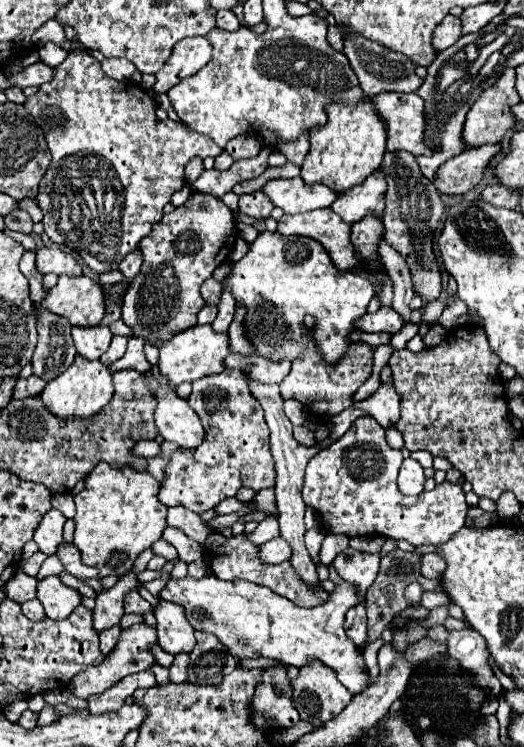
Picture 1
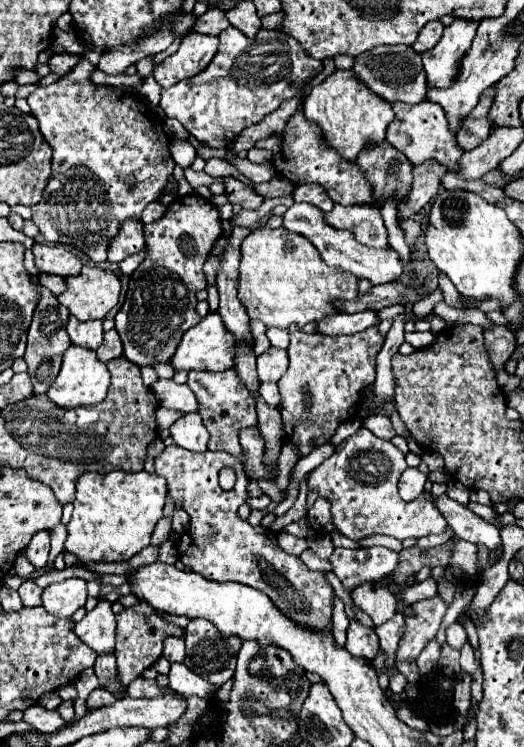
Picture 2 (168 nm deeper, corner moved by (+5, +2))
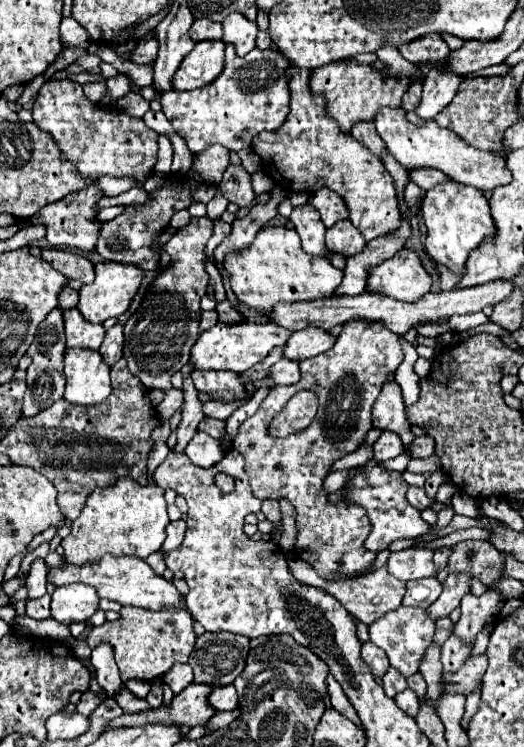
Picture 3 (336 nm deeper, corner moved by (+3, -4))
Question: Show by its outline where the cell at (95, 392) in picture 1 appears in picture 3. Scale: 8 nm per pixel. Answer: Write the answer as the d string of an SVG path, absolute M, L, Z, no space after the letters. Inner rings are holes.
M67 349L65 377L67 385L63 399L81 407L99 405L113 391L109 379L109 365L101 359L99 351Z

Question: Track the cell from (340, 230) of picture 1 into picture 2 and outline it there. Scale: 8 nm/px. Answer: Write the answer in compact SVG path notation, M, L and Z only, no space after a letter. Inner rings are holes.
M295 203L293 207L289 207L287 213L285 213L283 227L287 231L293 231L293 233L299 233L299 235L307 237L319 249L323 261L329 267L341 267L341 269L353 273L359 279L367 279L371 285L393 283L403 273L403 263L401 263L401 257L399 257L399 253L395 249L391 249L391 247L387 247L387 249L373 249L373 247L361 245L353 237L353 233L345 233L345 231L329 227L325 223L325 219L323 219L321 209L309 205L309 203Z

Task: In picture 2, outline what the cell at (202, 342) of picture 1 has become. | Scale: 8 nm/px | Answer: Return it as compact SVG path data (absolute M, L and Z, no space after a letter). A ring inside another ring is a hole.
M209 313L201 319L199 325L185 333L171 365L175 367L175 371L227 371L235 365L235 341L235 335L225 329L221 315Z

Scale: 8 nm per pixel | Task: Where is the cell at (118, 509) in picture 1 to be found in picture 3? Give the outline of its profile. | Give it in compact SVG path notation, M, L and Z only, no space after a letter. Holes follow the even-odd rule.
M117 479L113 487L95 489L71 525L71 535L61 541L67 563L91 563L111 553L115 557L135 555L147 559L159 551L165 541L165 527L169 525L167 503L159 485L139 485L133 479Z

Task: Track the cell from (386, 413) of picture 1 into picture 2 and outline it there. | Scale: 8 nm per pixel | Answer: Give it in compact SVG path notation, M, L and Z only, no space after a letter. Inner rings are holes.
M383 415L367 417L367 419L363 421L363 425L365 425L375 437L385 439L385 441L391 441L393 435L395 435L395 431L393 431L393 427L391 427L391 421L389 421L387 417L383 417Z

